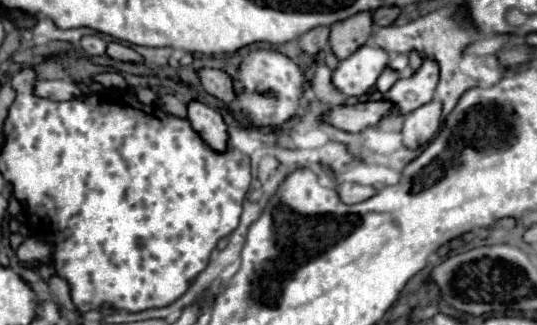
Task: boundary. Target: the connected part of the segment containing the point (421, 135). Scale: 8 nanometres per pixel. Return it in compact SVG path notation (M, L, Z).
M431 101L415 111L411 111L405 117L403 123L403 145L407 149L419 149L427 145L439 131L441 117L441 105L437 101Z

